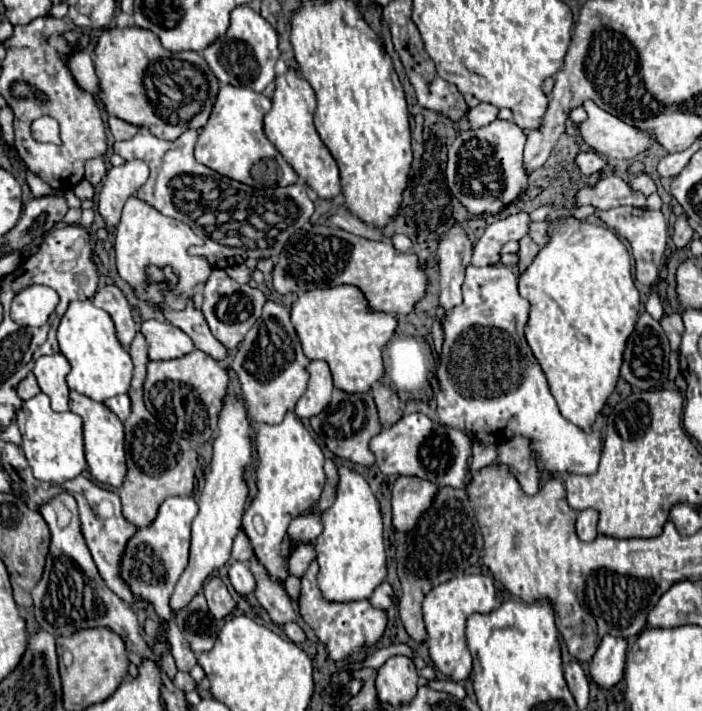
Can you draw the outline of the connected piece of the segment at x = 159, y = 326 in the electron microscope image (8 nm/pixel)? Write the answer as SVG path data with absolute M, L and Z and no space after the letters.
M142 321L140 333L148 341L148 355L152 361L160 359L178 359L194 349L192 339L172 323L160 323L160 321Z

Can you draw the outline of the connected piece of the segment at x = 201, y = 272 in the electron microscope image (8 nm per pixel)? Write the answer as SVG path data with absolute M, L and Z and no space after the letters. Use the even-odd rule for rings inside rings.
M130 197L124 205L122 219L116 227L116 239L114 239L118 273L134 289L138 299L148 301L158 311L164 311L164 309L182 311L186 309L188 301L194 297L194 293L206 283L206 279L212 273L212 267L206 261L206 257L188 255L188 247L198 245L200 241L202 239L198 239L186 223L154 211L154 207L150 207L138 197ZM150 265L156 265L160 269L172 267L174 275L178 277L178 283L172 285L170 281L160 281L160 283L148 281L146 267Z

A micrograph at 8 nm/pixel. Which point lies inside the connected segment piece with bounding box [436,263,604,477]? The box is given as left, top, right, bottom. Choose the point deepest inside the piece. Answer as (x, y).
(489, 380)

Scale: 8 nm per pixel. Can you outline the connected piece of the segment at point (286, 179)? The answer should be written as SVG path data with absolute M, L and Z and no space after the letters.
M220 87L212 115L204 125L194 155L196 161L208 165L216 173L236 179L250 187L288 187L298 183L296 171L284 161L278 149L262 131L262 117L270 111L270 99L248 87Z

